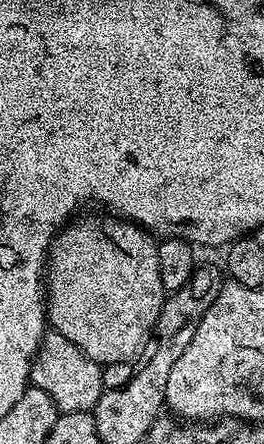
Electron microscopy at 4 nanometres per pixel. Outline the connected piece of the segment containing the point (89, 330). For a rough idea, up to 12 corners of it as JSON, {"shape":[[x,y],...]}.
{"shape":[[100,213],[46,262],[46,321],[107,367],[134,361],[166,292],[157,238]]}

